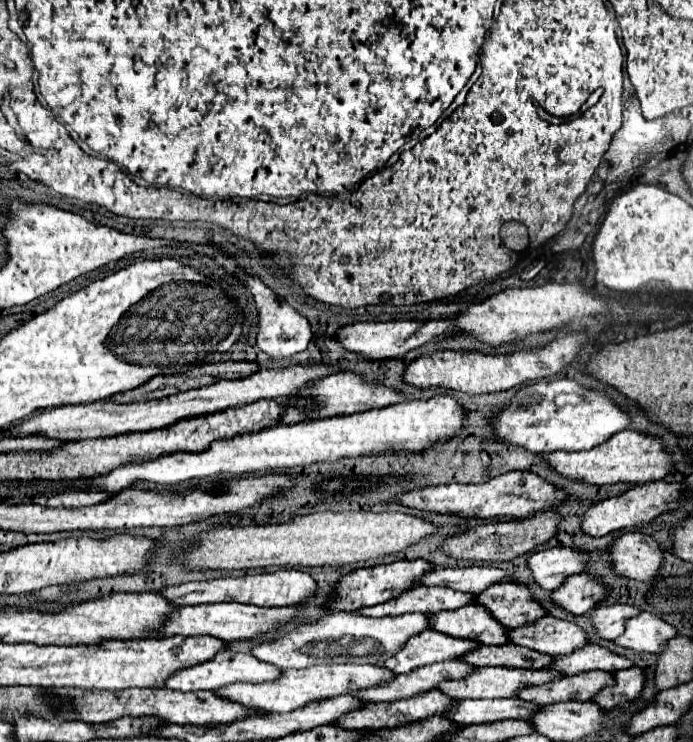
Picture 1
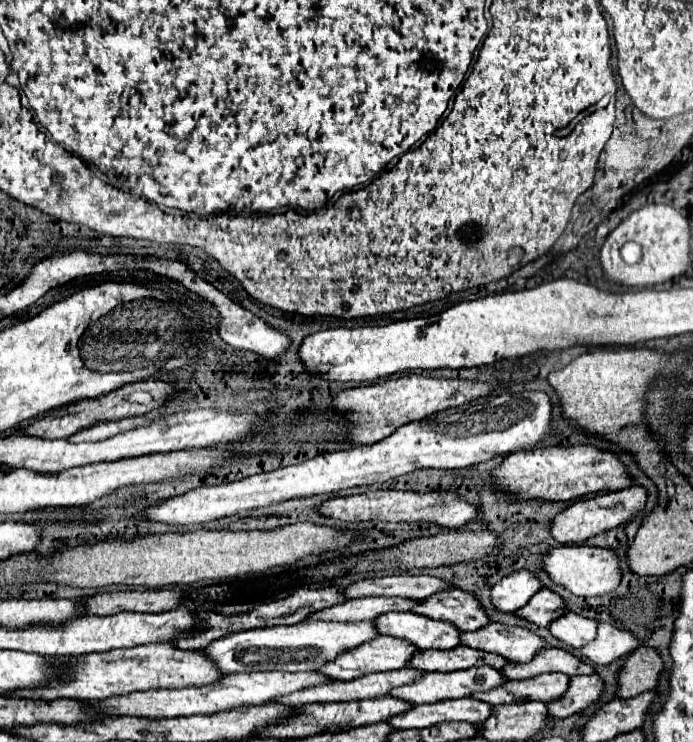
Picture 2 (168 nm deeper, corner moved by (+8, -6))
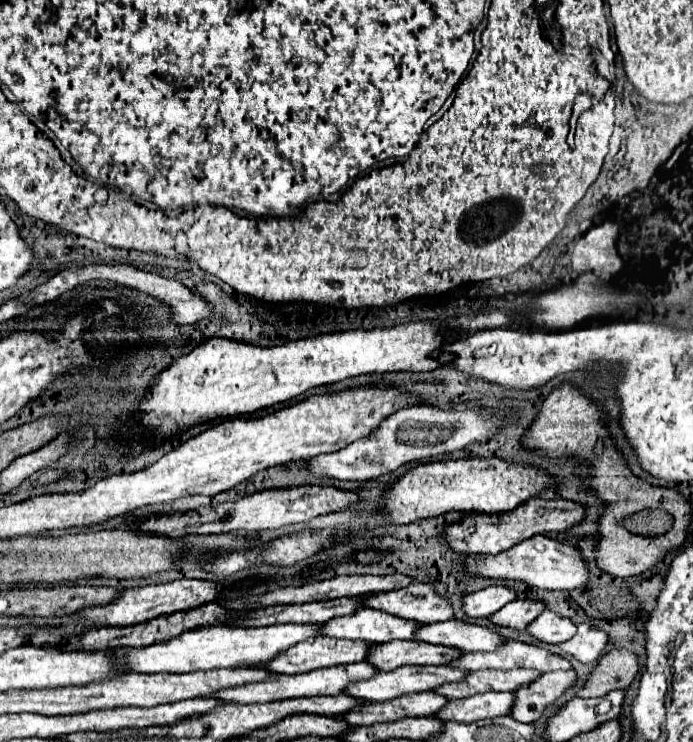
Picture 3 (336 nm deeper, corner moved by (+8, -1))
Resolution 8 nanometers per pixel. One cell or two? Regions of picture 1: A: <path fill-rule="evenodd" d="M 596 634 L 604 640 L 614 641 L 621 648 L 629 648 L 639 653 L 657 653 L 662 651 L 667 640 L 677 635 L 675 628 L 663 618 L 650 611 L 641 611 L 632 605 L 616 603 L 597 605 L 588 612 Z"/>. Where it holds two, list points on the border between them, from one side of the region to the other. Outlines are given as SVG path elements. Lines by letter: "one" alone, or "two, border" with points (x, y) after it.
A: two, border (641, 611), (631, 616), (623, 624), (624, 627), (621, 632), (612, 640)

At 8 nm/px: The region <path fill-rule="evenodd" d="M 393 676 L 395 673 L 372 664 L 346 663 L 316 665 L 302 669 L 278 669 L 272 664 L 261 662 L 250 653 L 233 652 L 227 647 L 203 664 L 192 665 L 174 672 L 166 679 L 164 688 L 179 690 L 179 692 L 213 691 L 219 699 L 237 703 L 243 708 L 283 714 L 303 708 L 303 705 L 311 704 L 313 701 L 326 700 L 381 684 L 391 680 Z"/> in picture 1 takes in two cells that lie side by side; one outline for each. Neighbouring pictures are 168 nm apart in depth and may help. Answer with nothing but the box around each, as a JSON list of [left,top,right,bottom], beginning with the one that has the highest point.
[[164,647,281,692],[213,663,395,714]]

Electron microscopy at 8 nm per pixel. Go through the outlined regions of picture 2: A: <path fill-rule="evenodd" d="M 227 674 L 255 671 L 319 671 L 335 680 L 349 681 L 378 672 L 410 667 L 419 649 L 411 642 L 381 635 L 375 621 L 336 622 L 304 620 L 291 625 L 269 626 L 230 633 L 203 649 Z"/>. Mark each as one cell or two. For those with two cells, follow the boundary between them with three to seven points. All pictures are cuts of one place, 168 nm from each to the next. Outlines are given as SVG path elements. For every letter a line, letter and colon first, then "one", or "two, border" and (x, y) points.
A: two, border (380, 635), (363, 642), (353, 649), (340, 653), (332, 661), (322, 665), (319, 670)

